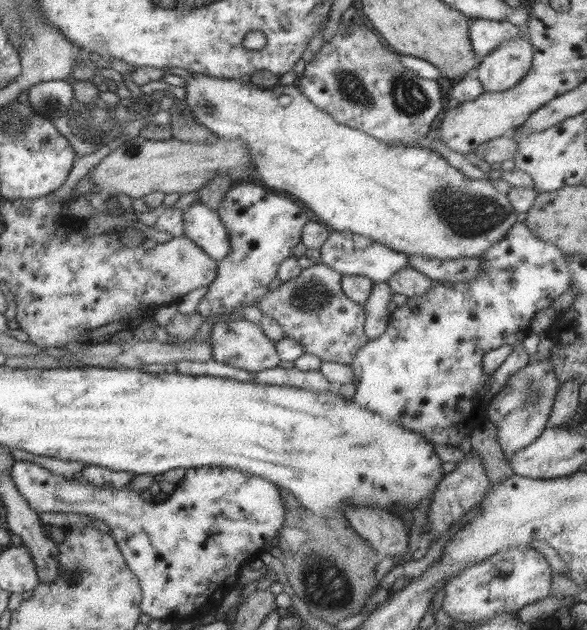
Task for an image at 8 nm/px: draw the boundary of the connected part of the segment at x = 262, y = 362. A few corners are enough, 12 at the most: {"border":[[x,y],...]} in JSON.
{"border":[[242,318],[214,323],[210,360],[258,372],[275,368],[275,342]]}

